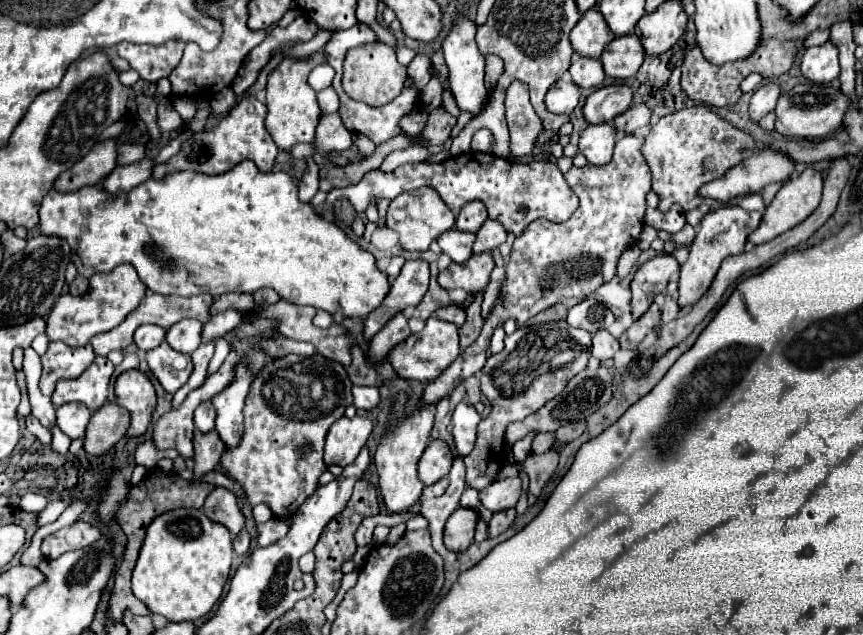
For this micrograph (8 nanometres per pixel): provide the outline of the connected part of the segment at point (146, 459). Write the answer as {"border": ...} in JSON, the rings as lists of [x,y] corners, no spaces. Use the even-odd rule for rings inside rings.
{"border":[[[147,438],[135,448],[133,460],[137,466],[145,466],[147,470],[153,470],[161,458],[174,460],[178,456],[179,453],[176,449],[157,450],[157,446],[153,446],[153,438]]]}

